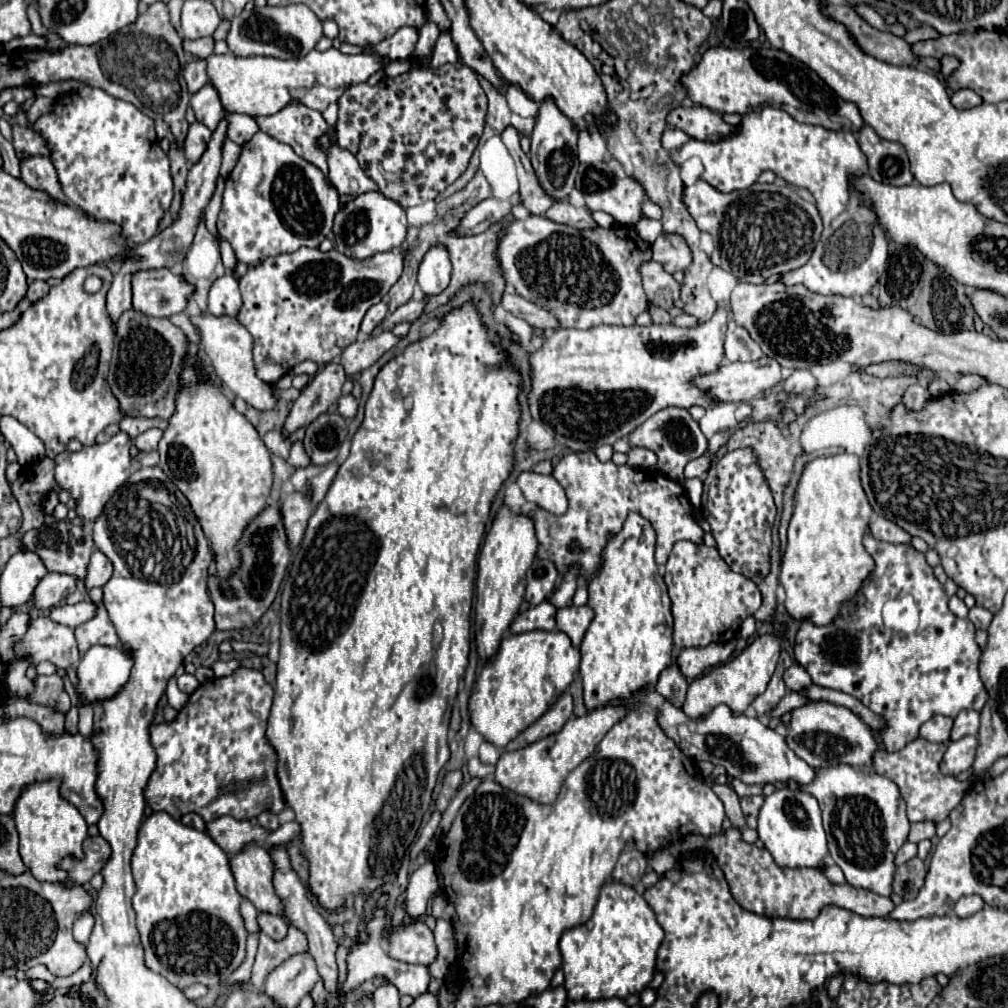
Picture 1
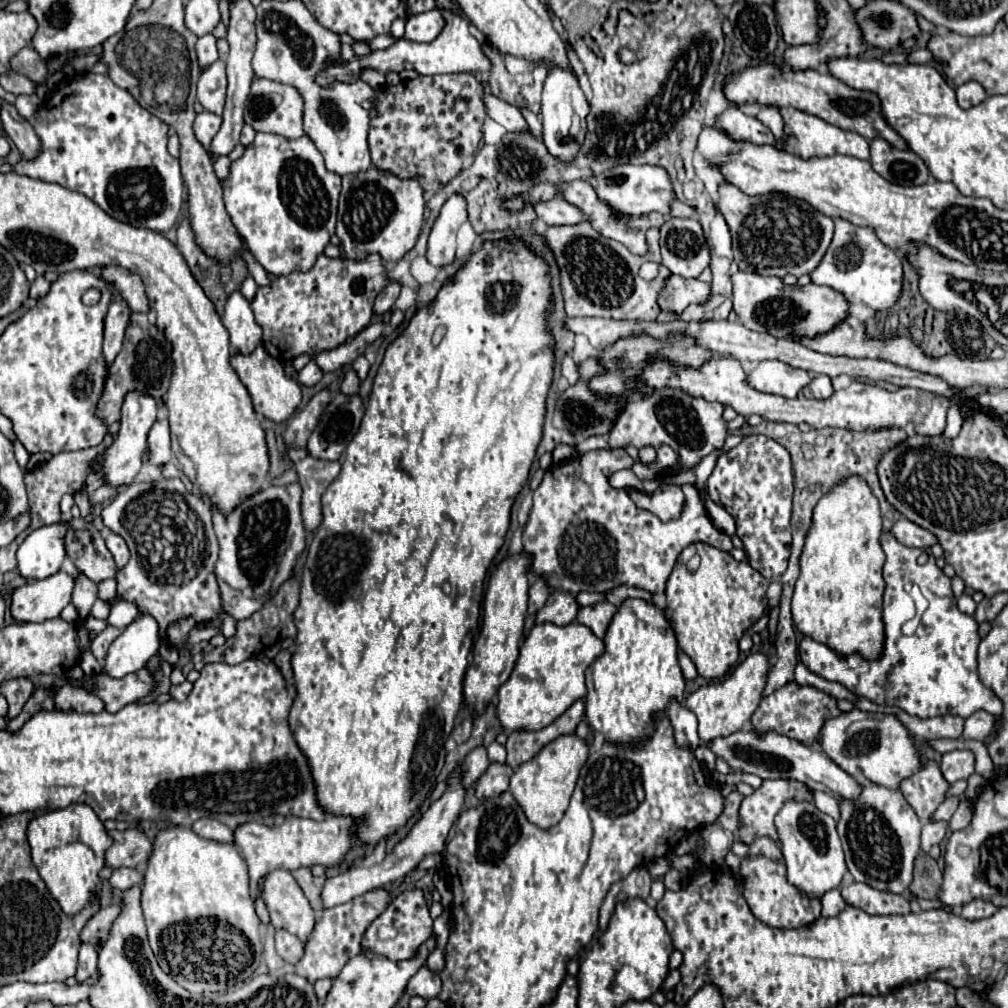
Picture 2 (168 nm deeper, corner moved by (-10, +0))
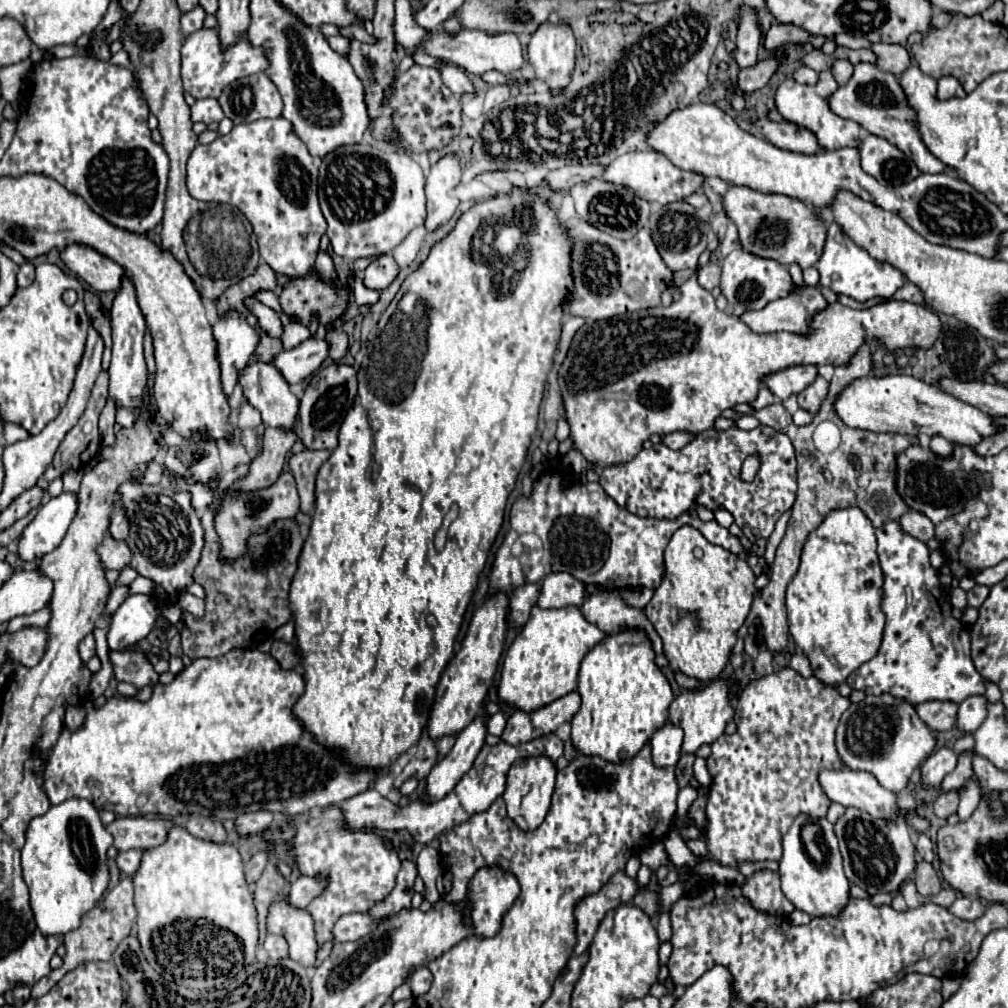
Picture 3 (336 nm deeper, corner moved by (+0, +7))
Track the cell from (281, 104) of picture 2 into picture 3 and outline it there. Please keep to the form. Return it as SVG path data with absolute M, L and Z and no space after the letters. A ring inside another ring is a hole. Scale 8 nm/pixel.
M264 72L228 84L218 102L234 124L248 124L260 118L280 118L284 108L276 84Z

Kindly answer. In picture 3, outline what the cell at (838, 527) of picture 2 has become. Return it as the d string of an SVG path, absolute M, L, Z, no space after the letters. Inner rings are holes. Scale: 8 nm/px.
M858 506L828 512L822 524L808 534L800 554L800 568L786 590L790 634L796 646L808 656L814 676L824 684L836 686L846 682L846 678L856 668L860 668L864 662L872 660L878 654L884 630L884 614L880 610L882 600L880 586L882 586L882 570L876 556L874 526L868 520L868 516Z

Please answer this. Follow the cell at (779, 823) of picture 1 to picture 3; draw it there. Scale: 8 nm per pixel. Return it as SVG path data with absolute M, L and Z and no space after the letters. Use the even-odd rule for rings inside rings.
M800 814L794 818L794 824L790 830L782 836L782 860L780 860L780 880L782 880L782 892L784 896L798 908L808 912L810 916L834 916L838 914L844 904L848 902L850 894L850 882L844 876L842 870L842 856L838 850L838 840L832 830L832 824L826 818L808 818L806 814ZM804 824L816 824L818 834L814 836L814 848L808 848L802 840L802 828Z

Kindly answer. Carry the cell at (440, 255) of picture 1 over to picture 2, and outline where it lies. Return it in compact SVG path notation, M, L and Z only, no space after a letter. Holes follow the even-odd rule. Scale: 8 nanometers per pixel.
M452 193L444 201L428 239L428 259L434 267L452 263L456 255L456 231L466 219L468 219L466 197L462 193Z

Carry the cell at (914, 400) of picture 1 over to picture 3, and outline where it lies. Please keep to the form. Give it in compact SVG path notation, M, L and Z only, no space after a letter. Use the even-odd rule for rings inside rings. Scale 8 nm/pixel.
M864 376L850 382L834 402L838 418L850 428L862 428L872 432L898 432L898 434L942 434L952 444L976 446L990 434L994 434L992 418L978 408L948 396L938 386L928 386L918 378L898 376Z

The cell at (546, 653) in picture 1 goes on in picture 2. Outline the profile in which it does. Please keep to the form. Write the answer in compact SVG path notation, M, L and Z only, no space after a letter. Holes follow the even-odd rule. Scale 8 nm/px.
M538 623L532 627L530 635L520 647L520 657L516 661L516 667L510 675L510 679L500 687L498 697L498 719L502 729L506 733L516 731L516 729L526 729L526 731L538 731L546 725L550 725L556 717L560 717L576 699L582 699L586 695L586 683L584 683L584 673L586 669L604 653L604 641L598 639L586 625L582 623L568 623L564 627L558 627L554 623Z

